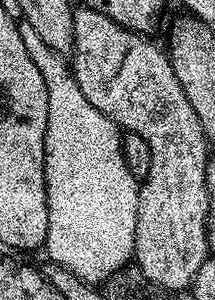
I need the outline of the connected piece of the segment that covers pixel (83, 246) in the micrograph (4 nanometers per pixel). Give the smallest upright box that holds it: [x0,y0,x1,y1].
[19,23,140,279]

